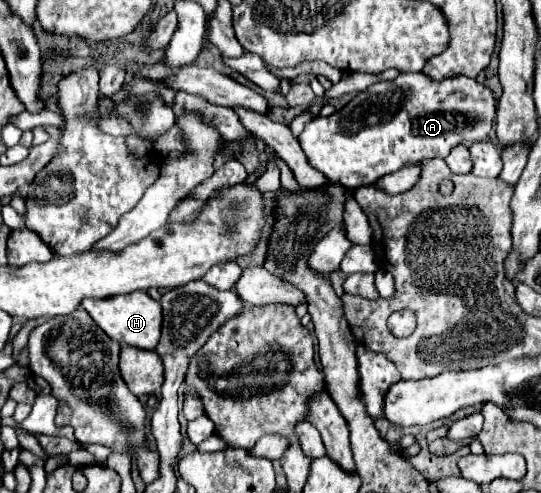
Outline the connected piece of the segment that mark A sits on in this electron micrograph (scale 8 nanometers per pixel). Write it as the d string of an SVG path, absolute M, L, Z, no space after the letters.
M399 74L393 82L377 82L359 92L333 116L317 116L315 120L307 122L303 132L299 134L299 144L309 164L317 172L321 172L327 180L341 182L347 188L355 190L359 186L371 186L381 176L397 172L407 164L419 164L423 158L445 158L457 144L487 140L493 128L495 106L497 102L491 92L477 80L459 76L459 80L443 80L443 84L435 84L435 80L427 80L427 76L423 74Z

